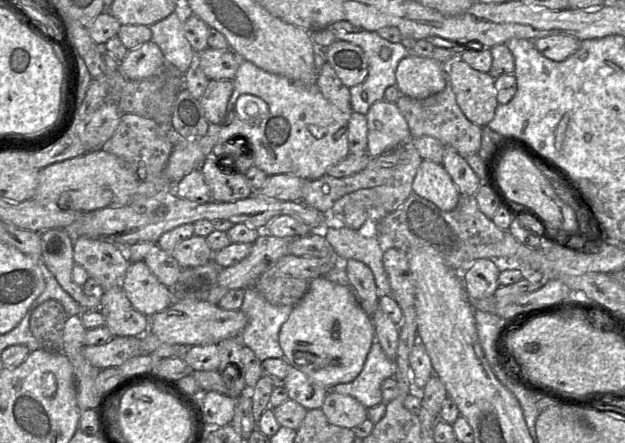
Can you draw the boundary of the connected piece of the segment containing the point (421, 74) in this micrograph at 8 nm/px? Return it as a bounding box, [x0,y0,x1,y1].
[396,53,448,99]

